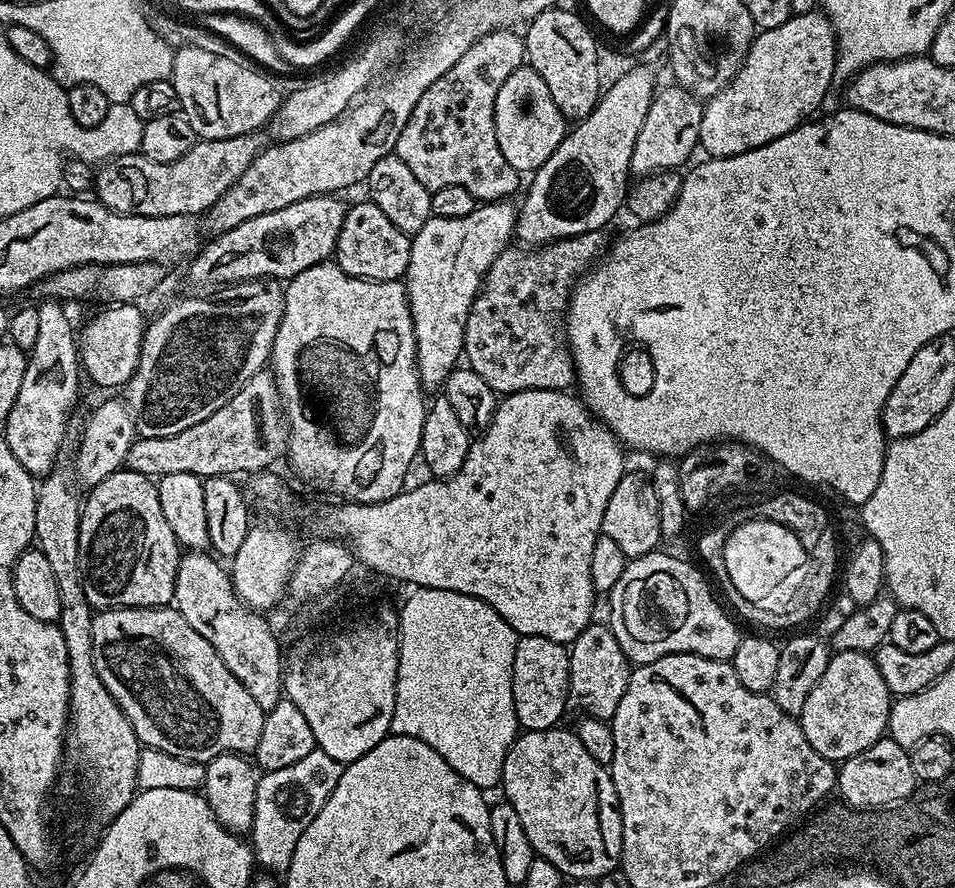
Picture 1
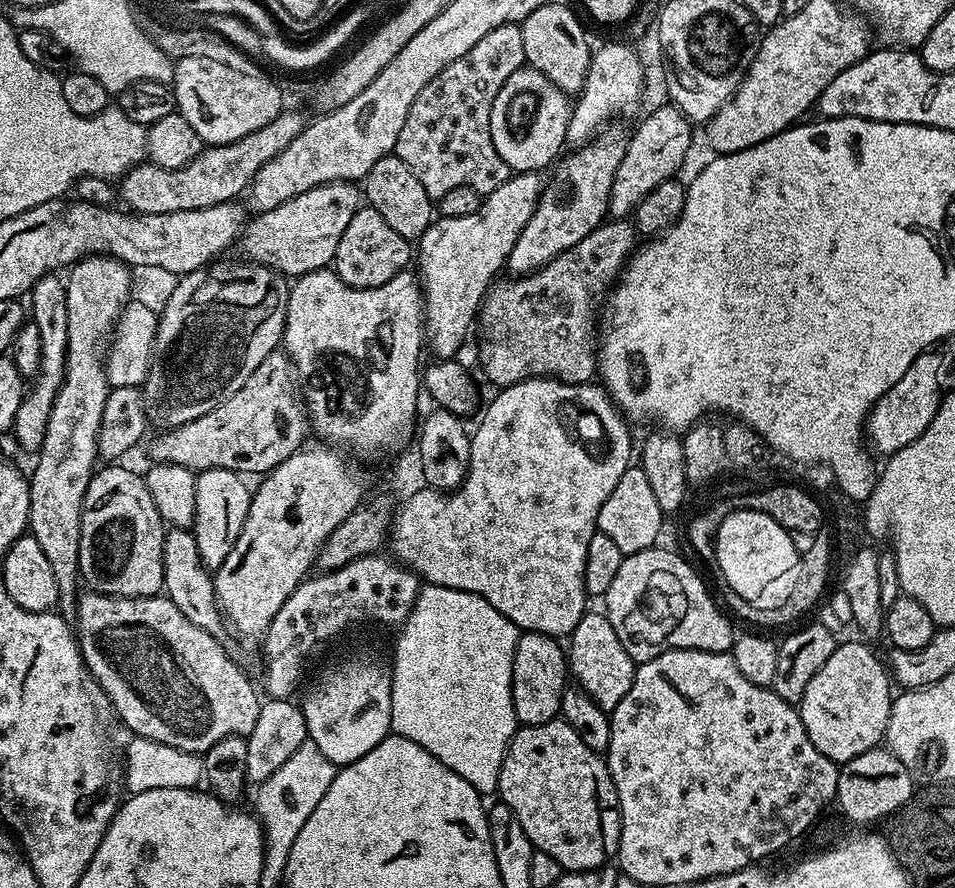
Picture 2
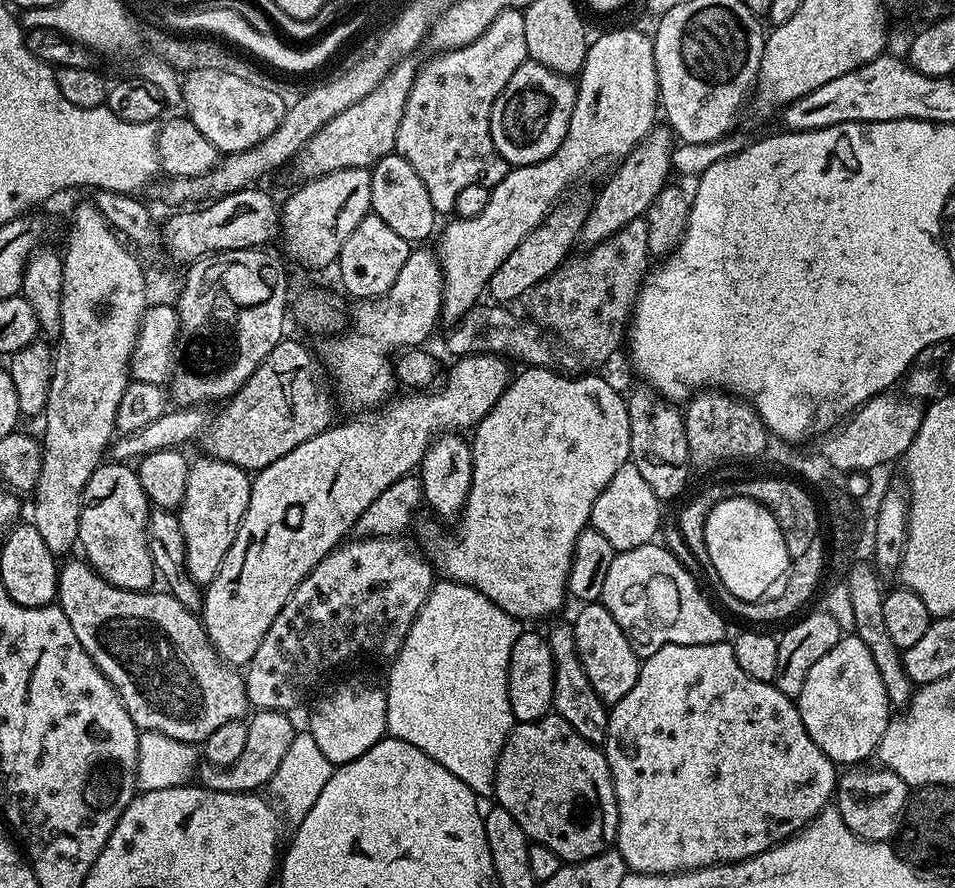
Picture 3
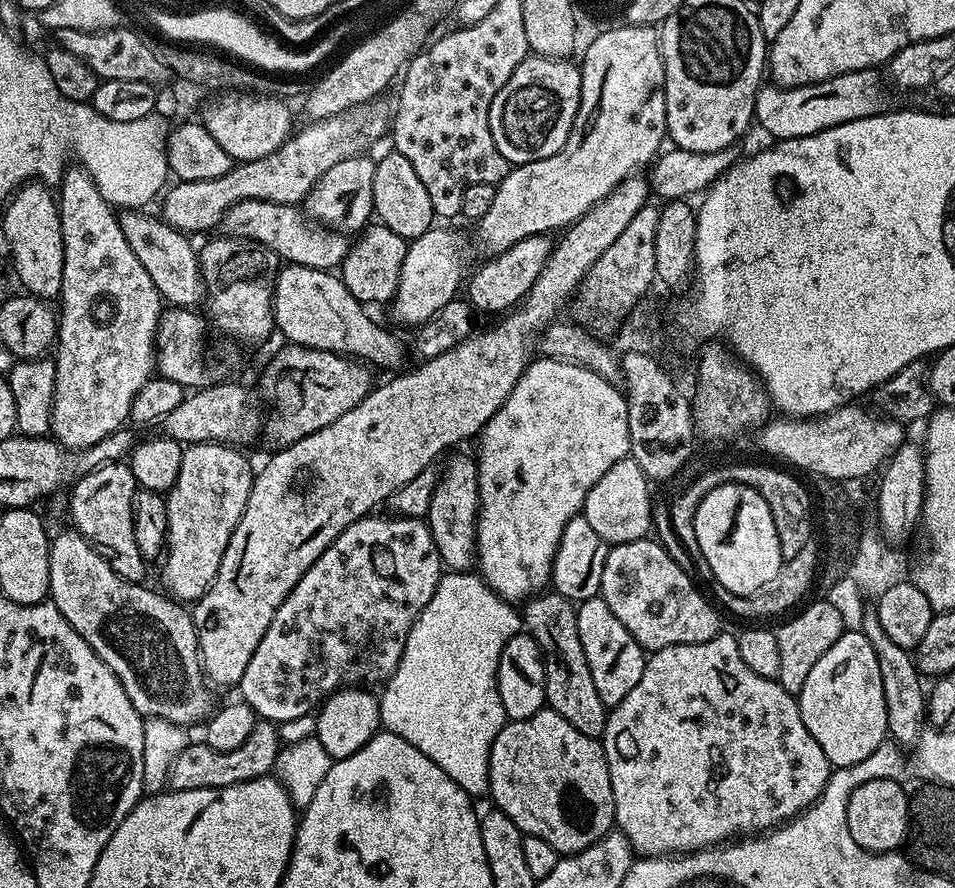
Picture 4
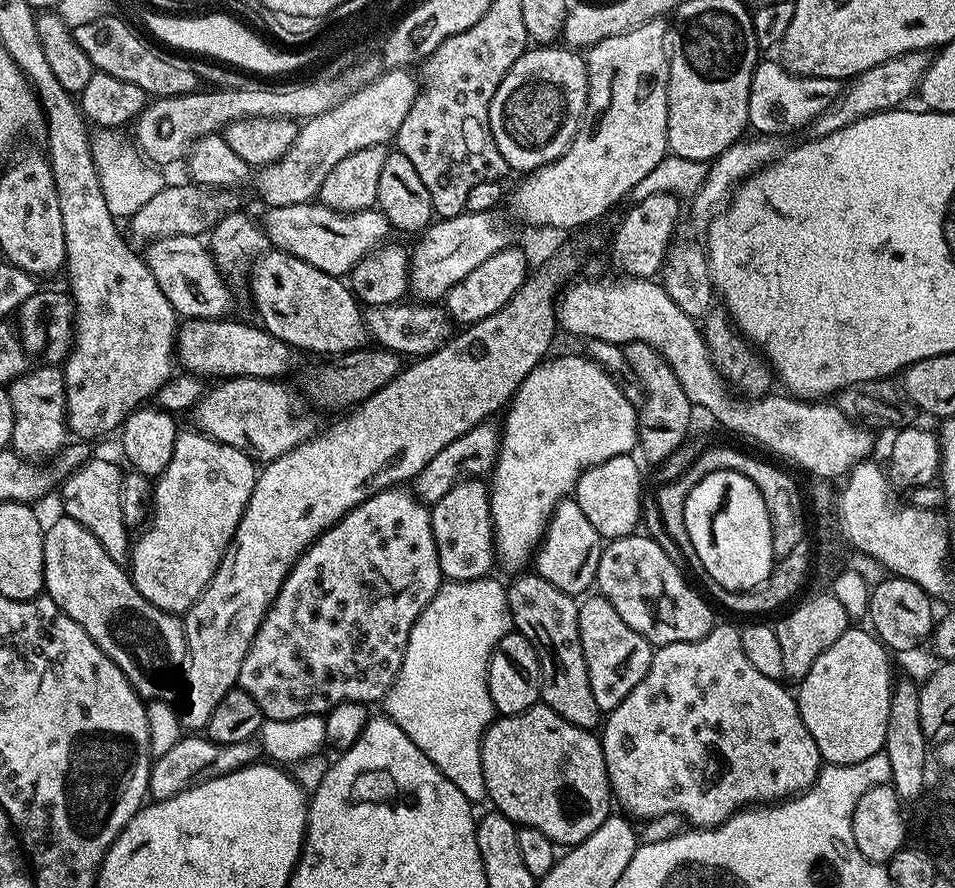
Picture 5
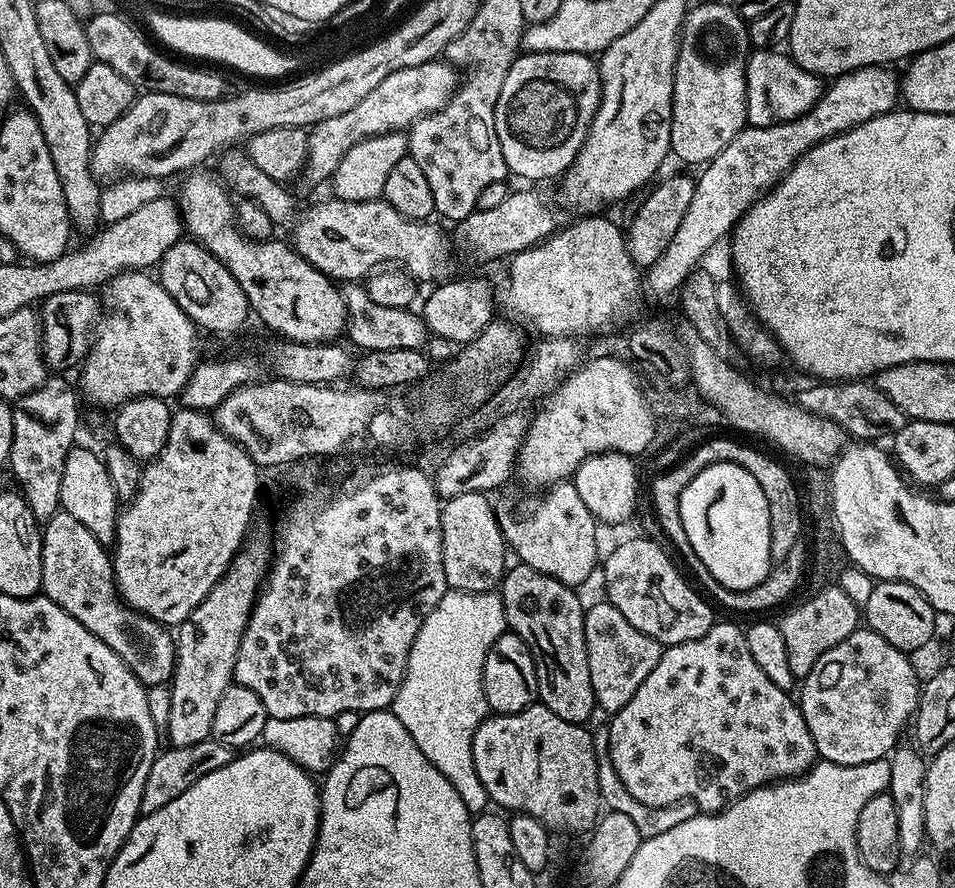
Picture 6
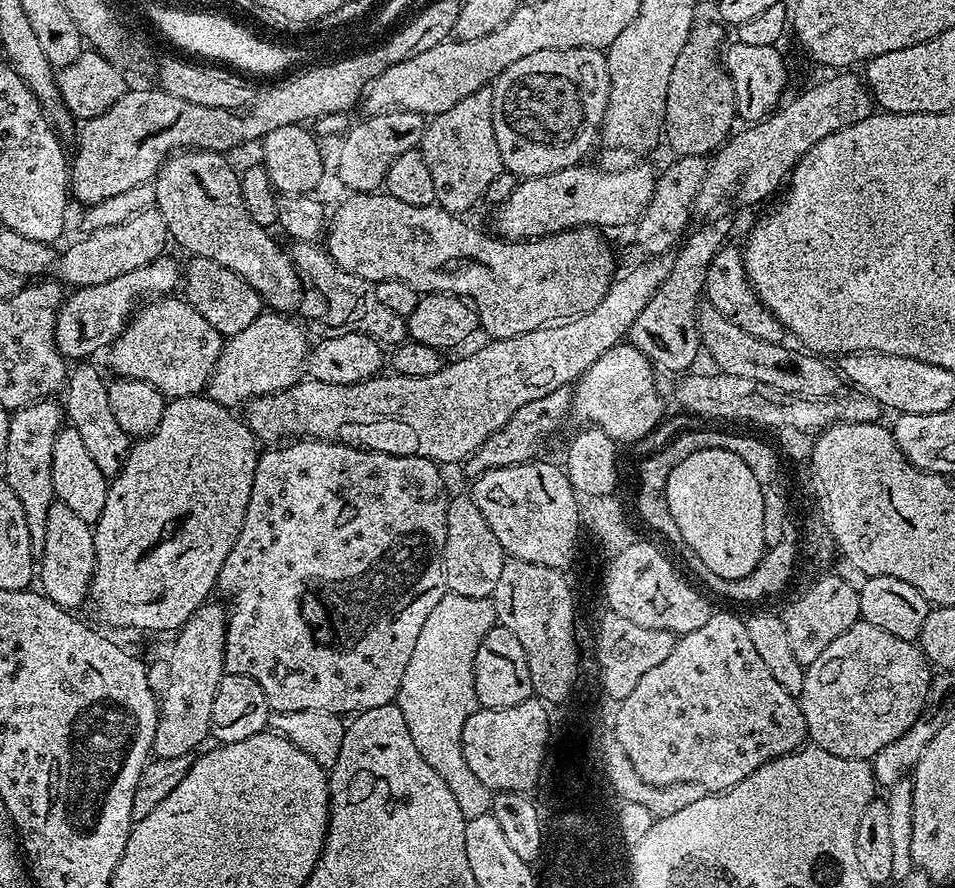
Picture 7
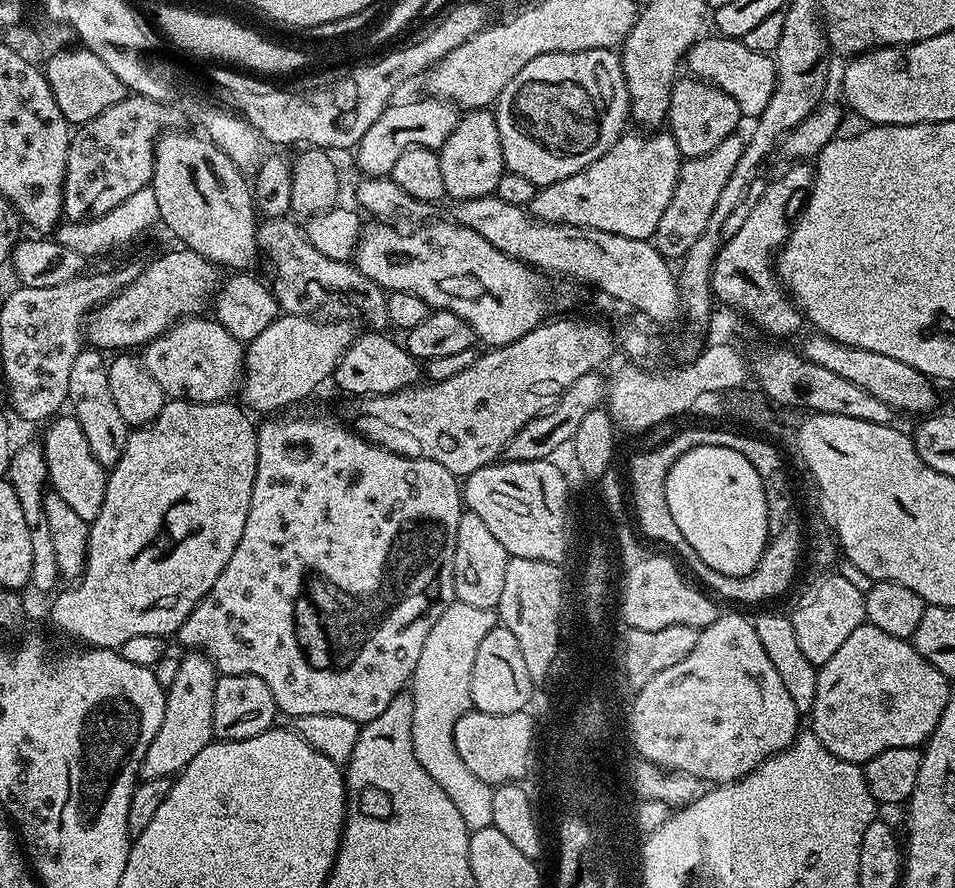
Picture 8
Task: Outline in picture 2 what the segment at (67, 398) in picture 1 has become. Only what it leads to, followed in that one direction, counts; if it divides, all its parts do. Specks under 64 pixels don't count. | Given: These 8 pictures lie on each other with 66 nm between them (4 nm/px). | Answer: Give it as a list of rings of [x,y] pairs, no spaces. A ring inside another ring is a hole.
[[[49,274],[38,278],[32,287],[30,301],[30,320],[38,326],[38,335],[42,337],[42,362],[38,366],[30,387],[24,393],[24,400],[18,406],[14,433],[16,440],[26,451],[35,453],[44,441],[46,428],[50,422],[50,414],[54,406],[62,382],[64,381],[64,367],[66,366],[66,284],[59,275]]]

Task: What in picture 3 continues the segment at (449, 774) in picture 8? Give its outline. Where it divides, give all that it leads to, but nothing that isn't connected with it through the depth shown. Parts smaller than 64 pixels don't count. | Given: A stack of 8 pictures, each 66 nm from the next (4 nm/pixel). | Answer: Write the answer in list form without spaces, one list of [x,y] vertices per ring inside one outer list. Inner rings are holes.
[[[440,578],[433,583],[422,610],[416,615],[410,630],[406,634],[406,642],[400,648],[400,655],[391,661],[392,669],[388,672],[388,684],[386,683],[388,693],[387,735],[394,740],[410,742],[410,746],[418,746],[418,750],[430,754],[430,758],[434,758],[434,762],[446,766],[446,770],[450,770],[450,774],[462,778],[462,782],[466,782],[466,786],[470,786],[470,790],[480,798],[491,797],[495,793],[496,763],[514,723],[510,710],[510,694],[508,693],[508,663],[510,662],[510,650],[514,650],[514,642],[520,636],[521,631],[521,621],[515,620],[510,614],[506,614],[506,610],[502,610],[494,602],[490,602],[490,598],[486,598],[478,590],[460,584],[457,580]]]

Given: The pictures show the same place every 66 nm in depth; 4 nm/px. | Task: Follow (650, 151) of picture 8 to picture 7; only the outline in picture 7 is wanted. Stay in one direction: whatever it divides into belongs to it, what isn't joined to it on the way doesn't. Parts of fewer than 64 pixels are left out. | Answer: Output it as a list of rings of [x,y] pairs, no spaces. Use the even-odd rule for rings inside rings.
[[[581,162],[554,174],[529,176],[521,179],[514,194],[510,194],[510,198],[495,209],[494,232],[509,242],[523,242],[552,236],[567,228],[609,230],[624,228],[627,224],[635,225],[650,206],[657,181],[657,173],[652,173],[644,164],[603,172],[600,168],[591,168],[588,162]]]

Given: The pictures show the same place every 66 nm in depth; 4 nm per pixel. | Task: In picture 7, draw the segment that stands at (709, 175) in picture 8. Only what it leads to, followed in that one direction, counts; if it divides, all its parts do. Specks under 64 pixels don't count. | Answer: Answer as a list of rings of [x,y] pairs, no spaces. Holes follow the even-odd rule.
[[[681,156],[673,159],[673,164],[659,173],[656,193],[644,215],[638,221],[640,244],[649,252],[649,257],[660,258],[677,247],[685,239],[696,208],[696,199],[710,173],[710,164],[703,156]]]

